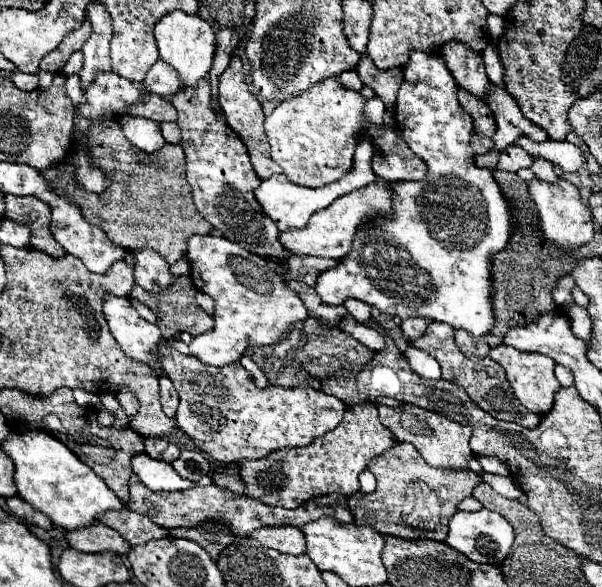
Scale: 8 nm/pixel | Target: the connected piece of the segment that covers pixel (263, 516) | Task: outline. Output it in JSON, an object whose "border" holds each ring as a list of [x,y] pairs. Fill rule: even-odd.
{"border":[[[136,475],[130,477],[128,481],[130,485],[130,501],[126,503],[126,507],[130,511],[148,515],[156,525],[164,527],[164,529],[174,529],[174,527],[192,527],[198,525],[202,521],[208,519],[218,519],[224,521],[234,535],[248,535],[258,527],[264,525],[292,525],[292,527],[304,527],[310,521],[316,521],[320,517],[332,517],[336,521],[342,523],[350,523],[354,521],[350,509],[348,509],[348,499],[340,493],[330,493],[324,497],[314,497],[310,501],[306,501],[304,505],[300,505],[298,509],[282,509],[282,507],[268,507],[256,499],[246,499],[246,495],[234,495],[228,489],[220,489],[216,485],[210,487],[192,487],[186,491],[150,491]]]}

